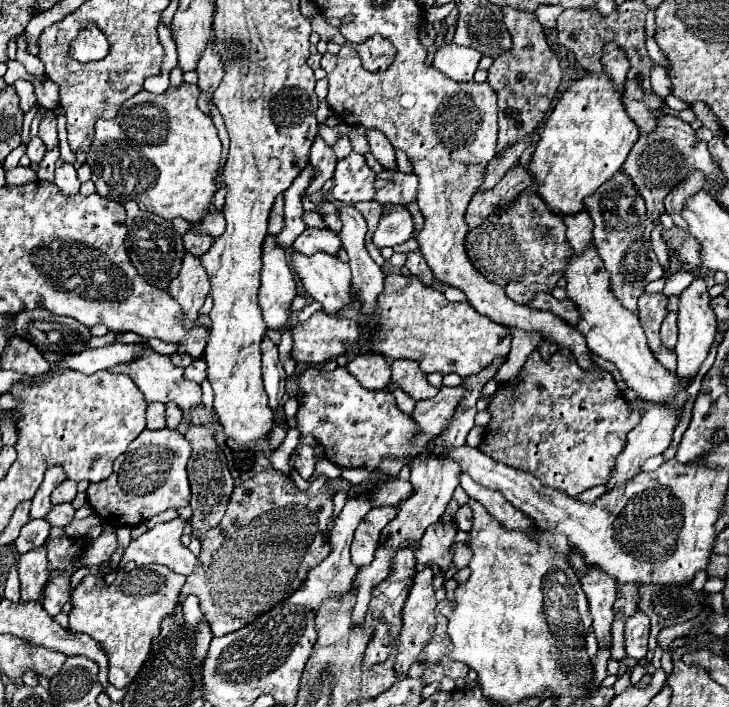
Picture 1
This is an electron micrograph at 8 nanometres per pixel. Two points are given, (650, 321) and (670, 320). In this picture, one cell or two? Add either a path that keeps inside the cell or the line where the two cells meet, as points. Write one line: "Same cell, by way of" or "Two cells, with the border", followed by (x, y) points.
Two cells, with the border (669, 312), (666, 318), (664, 318), (664, 321), (662, 322), (660, 334), (664, 346), (666, 346), (666, 348), (670, 350), (674, 349)

